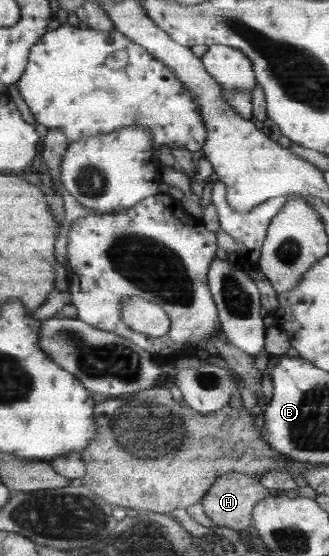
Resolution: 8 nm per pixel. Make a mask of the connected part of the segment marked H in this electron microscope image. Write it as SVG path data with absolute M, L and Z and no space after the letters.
M228 473L218 477L212 488L205 494L201 501L203 510L219 527L232 528L232 530L245 530L253 523L253 508L257 502L270 495L269 489L262 486L258 477L248 474Z

